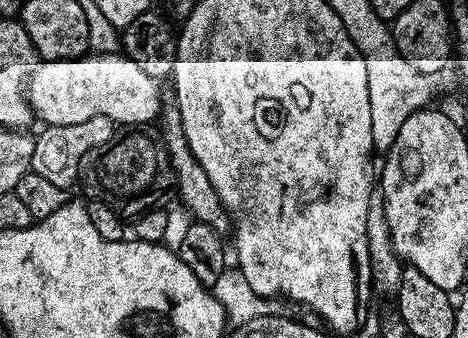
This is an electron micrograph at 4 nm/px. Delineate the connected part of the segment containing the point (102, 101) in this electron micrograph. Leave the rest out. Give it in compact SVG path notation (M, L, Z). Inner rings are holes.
M84 54L72 60L43 60L36 63L27 81L27 103L44 125L73 126L88 118L104 116L117 126L147 124L161 116L160 81L149 78L137 62L122 54Z

